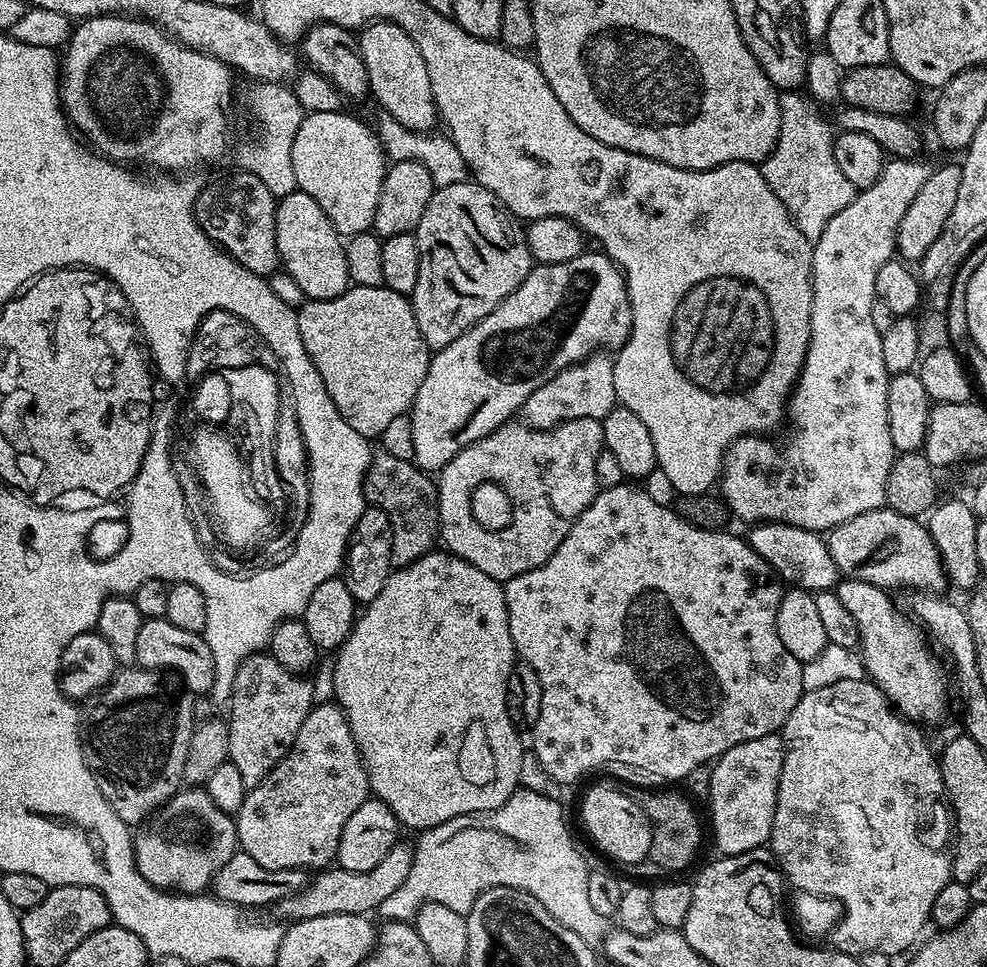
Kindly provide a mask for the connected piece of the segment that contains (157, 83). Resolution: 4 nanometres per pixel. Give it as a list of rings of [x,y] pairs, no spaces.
[[[89,16],[73,27],[63,53],[60,98],[73,129],[101,156],[125,166],[145,164],[148,170],[180,174],[183,168],[212,164],[227,154],[232,76],[227,64],[178,43],[150,20]]]

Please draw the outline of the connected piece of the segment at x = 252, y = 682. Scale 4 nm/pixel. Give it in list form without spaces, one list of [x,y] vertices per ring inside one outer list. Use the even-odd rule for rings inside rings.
[[[267,651],[247,656],[234,674],[232,699],[226,713],[230,730],[228,759],[242,774],[245,789],[256,788],[294,746],[302,722],[314,706],[309,677],[286,670]]]

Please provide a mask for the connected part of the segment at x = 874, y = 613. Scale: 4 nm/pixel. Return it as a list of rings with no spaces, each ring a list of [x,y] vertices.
[[[844,578],[837,583],[834,591],[842,606],[850,610],[854,622],[858,622],[858,655],[864,662],[867,679],[879,686],[889,704],[905,720],[920,726],[942,719],[948,708],[948,696],[950,700],[950,680],[941,657],[930,647],[930,641],[919,623],[911,615],[903,616],[888,597],[891,595],[870,582]]]

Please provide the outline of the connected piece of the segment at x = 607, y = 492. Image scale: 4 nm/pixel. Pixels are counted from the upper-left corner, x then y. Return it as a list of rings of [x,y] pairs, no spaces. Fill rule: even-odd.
[[[625,482],[613,488],[597,491],[595,498],[590,502],[590,506],[586,506],[586,510],[582,510],[582,514],[574,522],[574,526],[570,526],[570,534],[566,534],[566,538],[562,538],[562,546],[558,546],[558,550],[554,550],[554,554],[550,554],[550,558],[545,564],[534,570],[526,570],[526,574],[518,574],[514,578],[503,581],[502,584],[506,598],[506,614],[510,622],[510,638],[516,647],[516,655],[523,663],[532,667],[534,674],[538,674],[538,682],[542,686],[542,710],[538,710],[538,722],[534,722],[534,726],[530,729],[530,736],[532,736],[530,752],[531,755],[532,752],[536,755],[541,770],[550,779],[557,780],[560,784],[568,784],[571,780],[586,775],[591,768],[600,768],[603,764],[625,764],[628,768],[641,768],[642,771],[649,772],[652,776],[661,776],[664,780],[683,781],[690,770],[694,770],[695,767],[711,765],[722,754],[726,754],[726,750],[738,746],[738,742],[746,742],[750,738],[762,738],[771,732],[779,733],[790,718],[794,706],[798,706],[798,702],[805,693],[802,686],[802,661],[794,658],[794,654],[790,654],[790,650],[786,650],[786,646],[782,646],[782,638],[778,638],[776,615],[782,595],[782,584],[776,573],[772,571],[771,566],[749,546],[747,539],[740,537],[739,540],[738,537],[731,536],[731,531],[728,530],[711,532],[710,530],[702,530],[698,526],[690,526],[671,507],[658,506],[658,502],[653,502],[645,494],[643,487],[631,488],[630,484]]]

